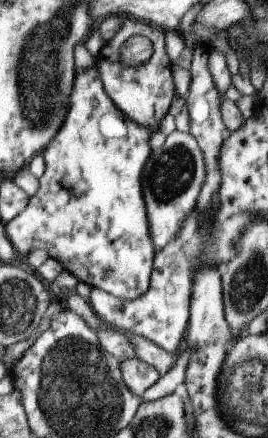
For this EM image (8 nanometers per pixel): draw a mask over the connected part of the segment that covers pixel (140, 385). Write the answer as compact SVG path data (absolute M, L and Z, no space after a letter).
M133 357L119 364L124 385L133 396L142 396L161 378L150 364Z

